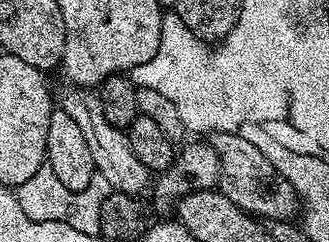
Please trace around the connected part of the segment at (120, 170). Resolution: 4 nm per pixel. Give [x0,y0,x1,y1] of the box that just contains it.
[59,87,151,195]

